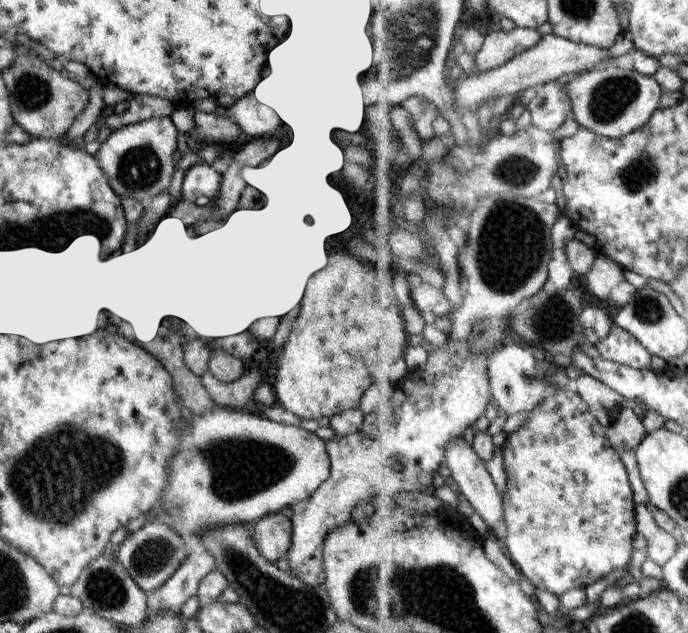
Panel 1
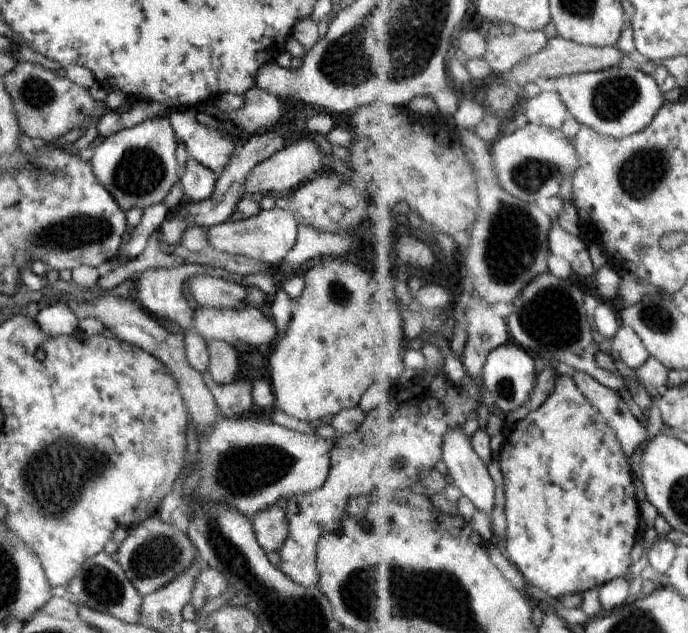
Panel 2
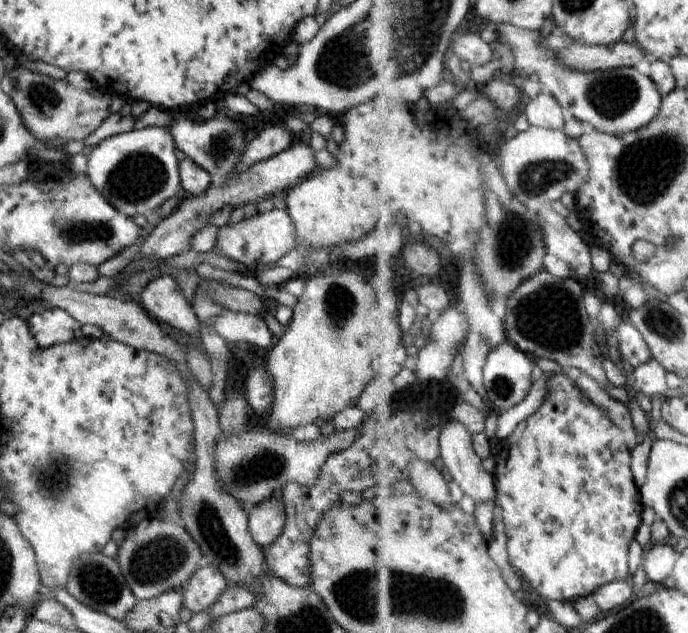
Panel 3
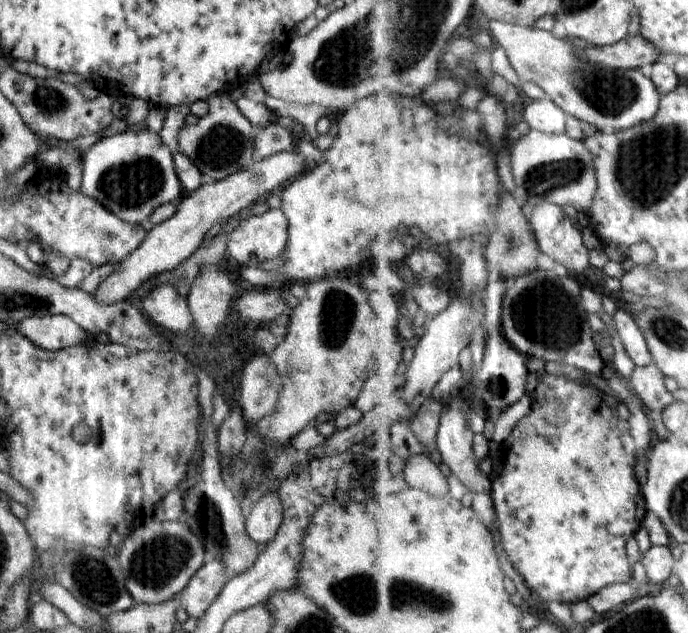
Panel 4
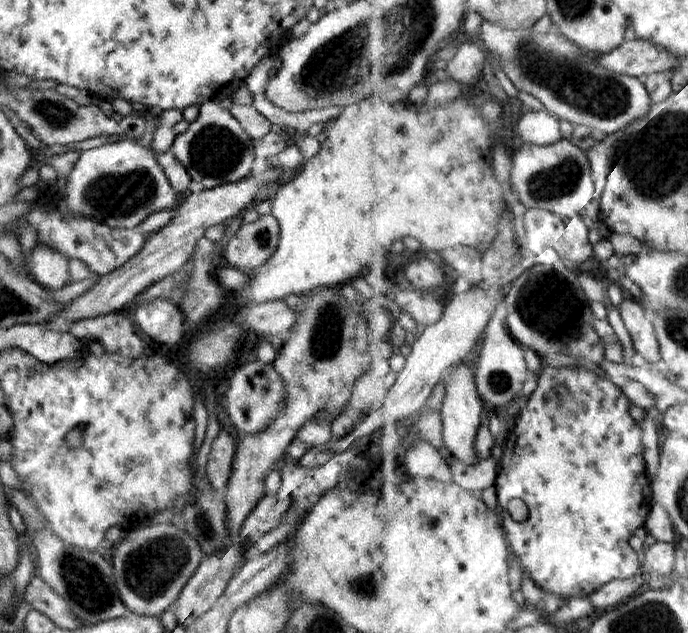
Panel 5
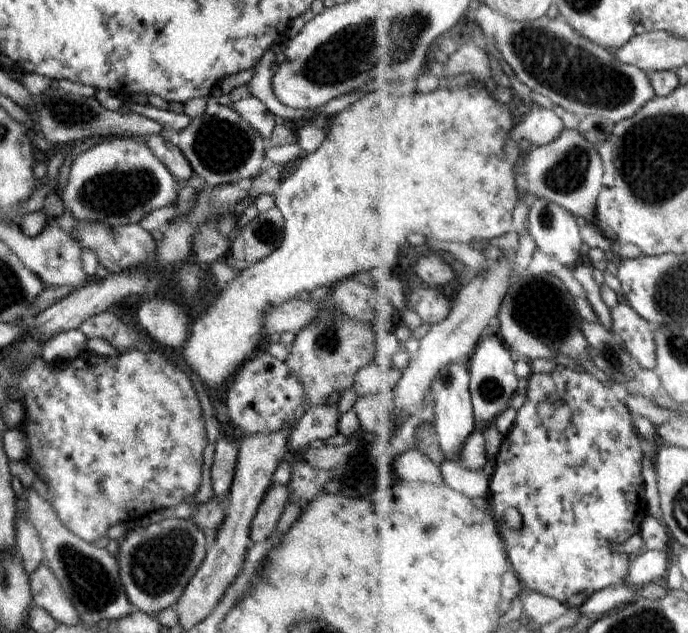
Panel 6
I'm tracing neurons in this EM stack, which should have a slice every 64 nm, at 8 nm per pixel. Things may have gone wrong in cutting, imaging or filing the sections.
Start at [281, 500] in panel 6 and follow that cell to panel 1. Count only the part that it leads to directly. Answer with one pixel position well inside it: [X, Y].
[273, 533]

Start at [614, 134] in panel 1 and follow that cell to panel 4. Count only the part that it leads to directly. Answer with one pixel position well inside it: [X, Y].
[616, 100]

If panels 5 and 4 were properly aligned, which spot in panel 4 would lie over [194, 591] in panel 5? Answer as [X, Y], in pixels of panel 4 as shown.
[200, 585]

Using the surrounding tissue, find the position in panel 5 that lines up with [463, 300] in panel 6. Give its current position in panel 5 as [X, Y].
[457, 306]

